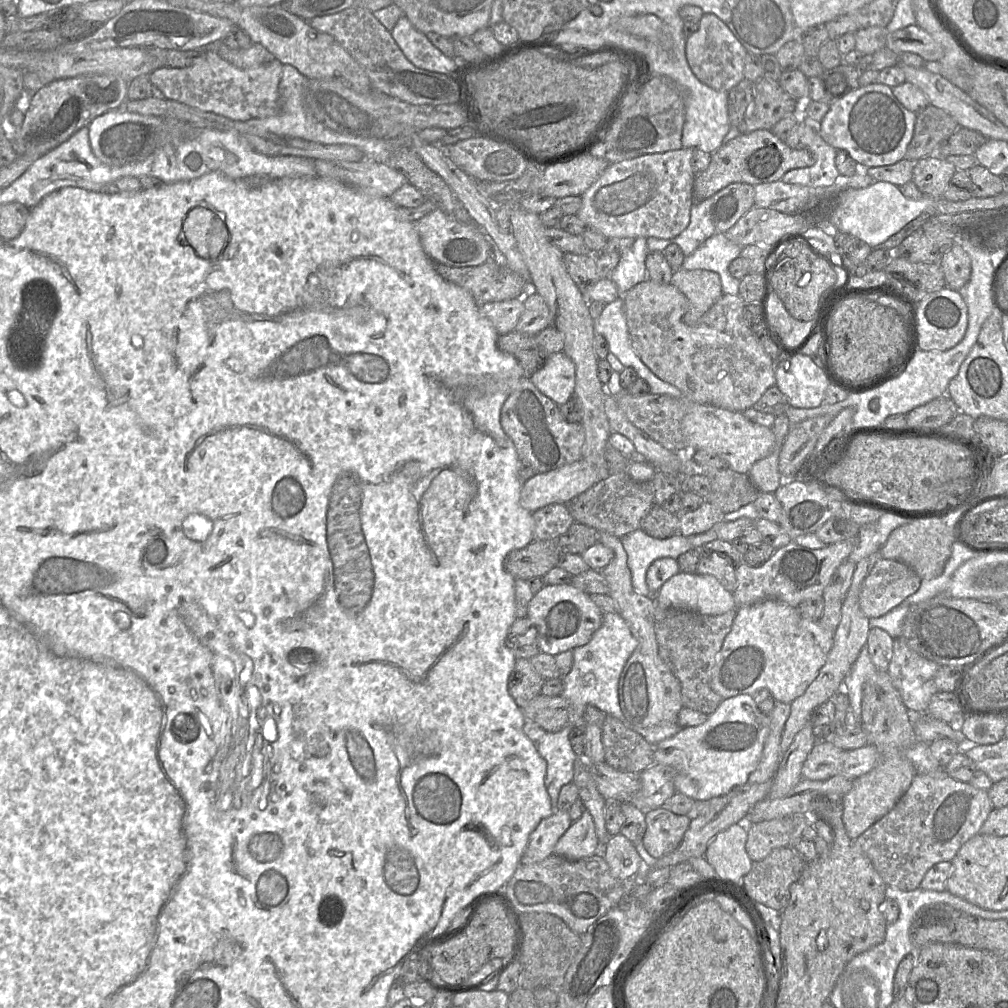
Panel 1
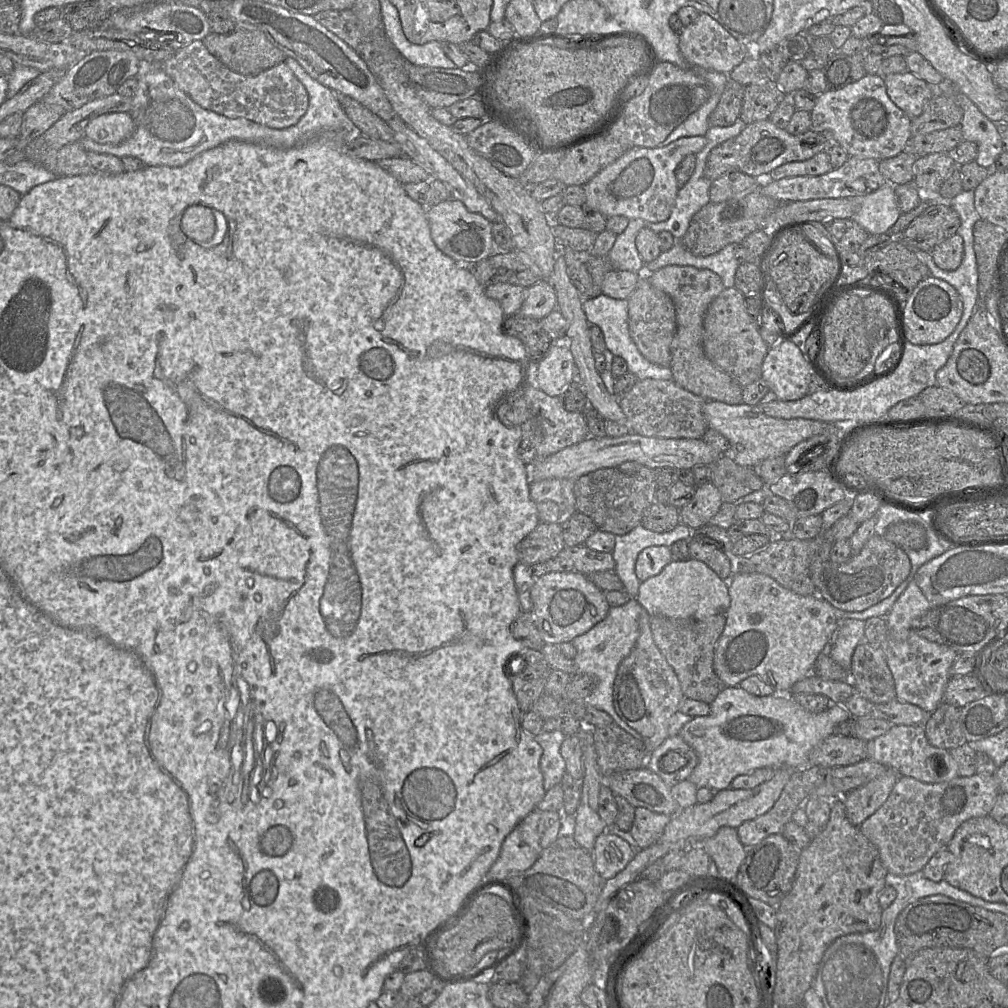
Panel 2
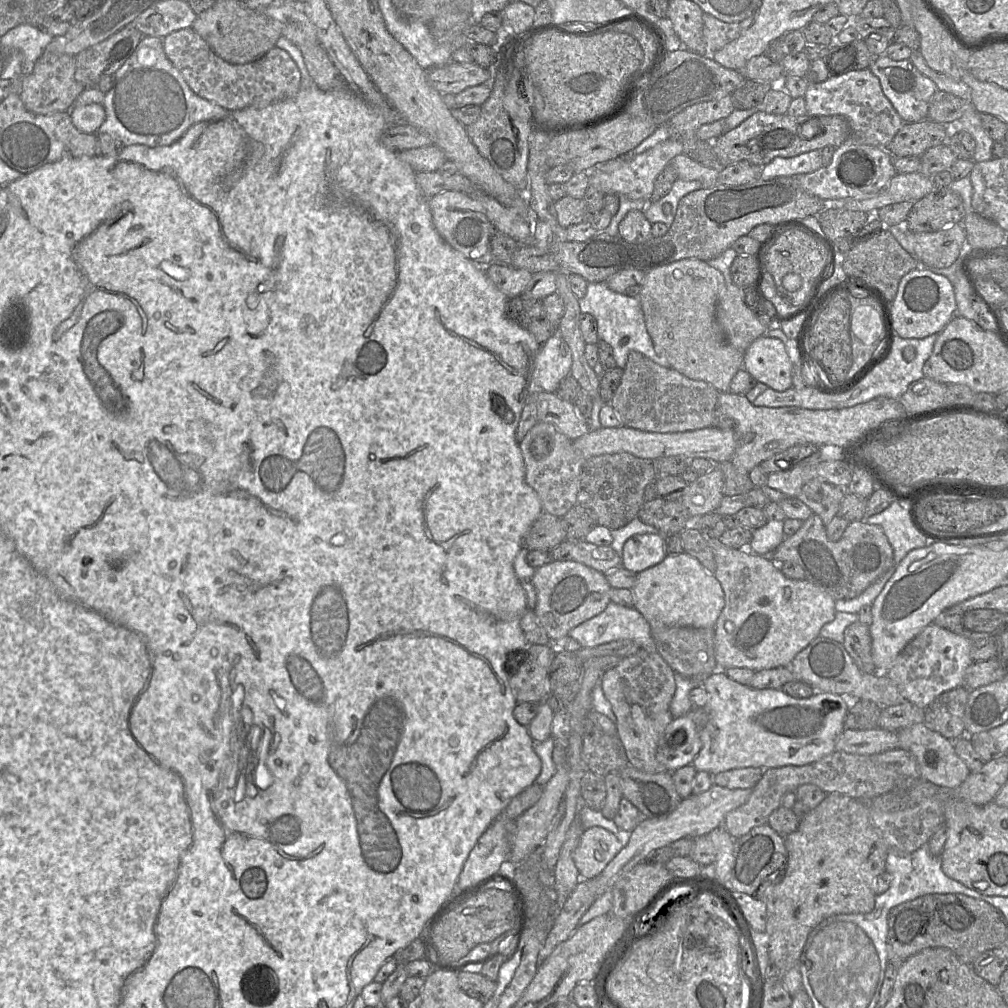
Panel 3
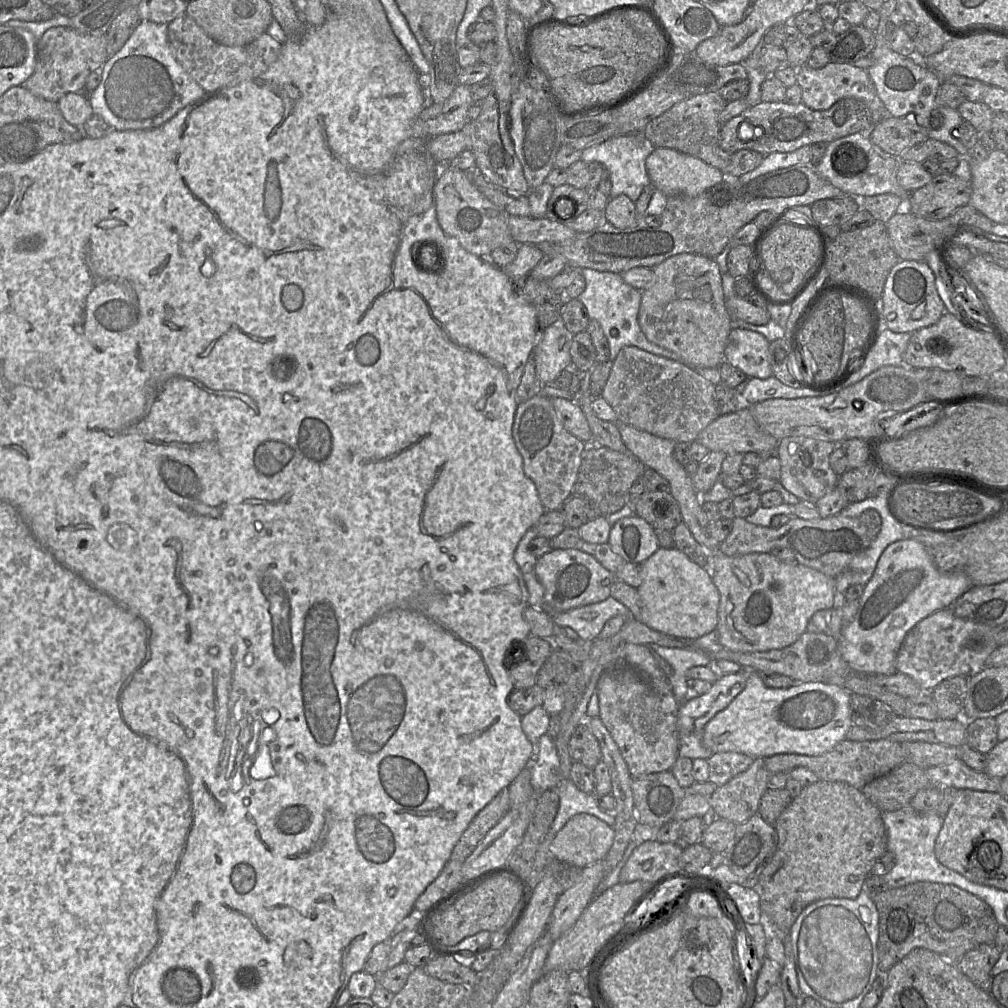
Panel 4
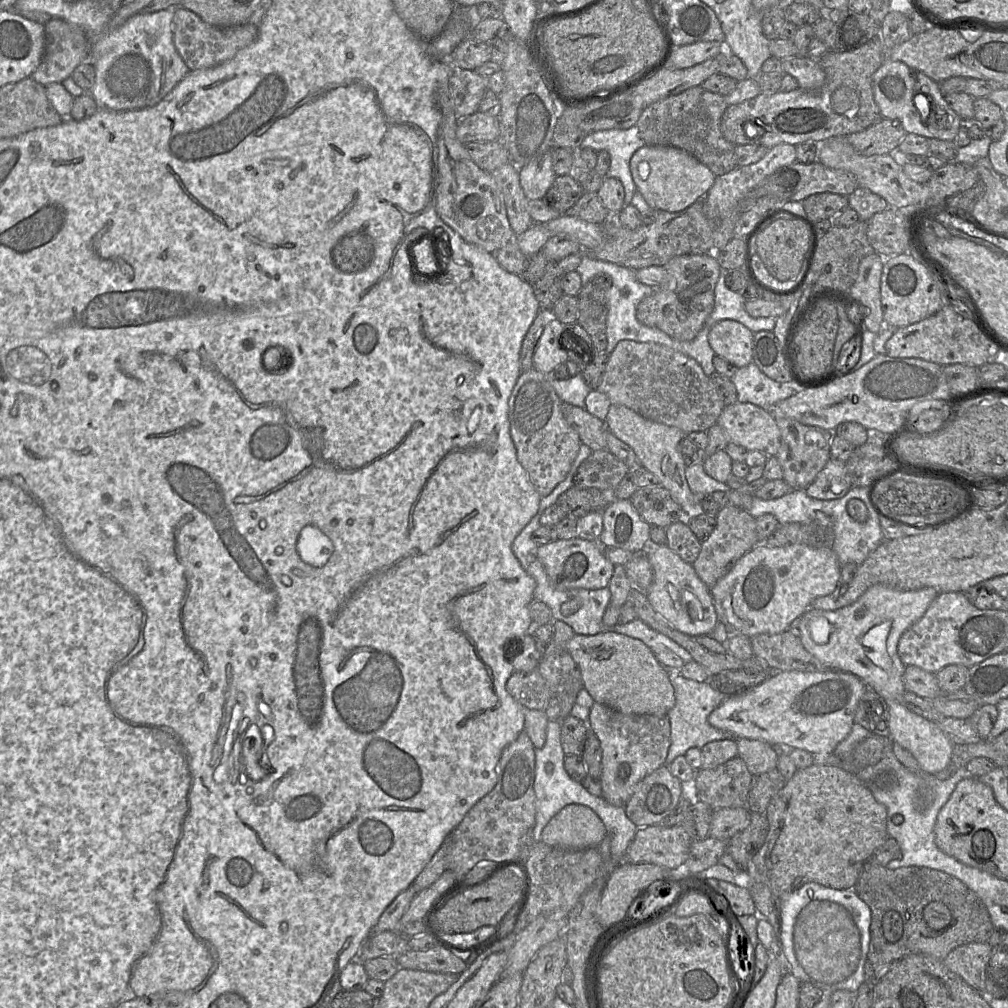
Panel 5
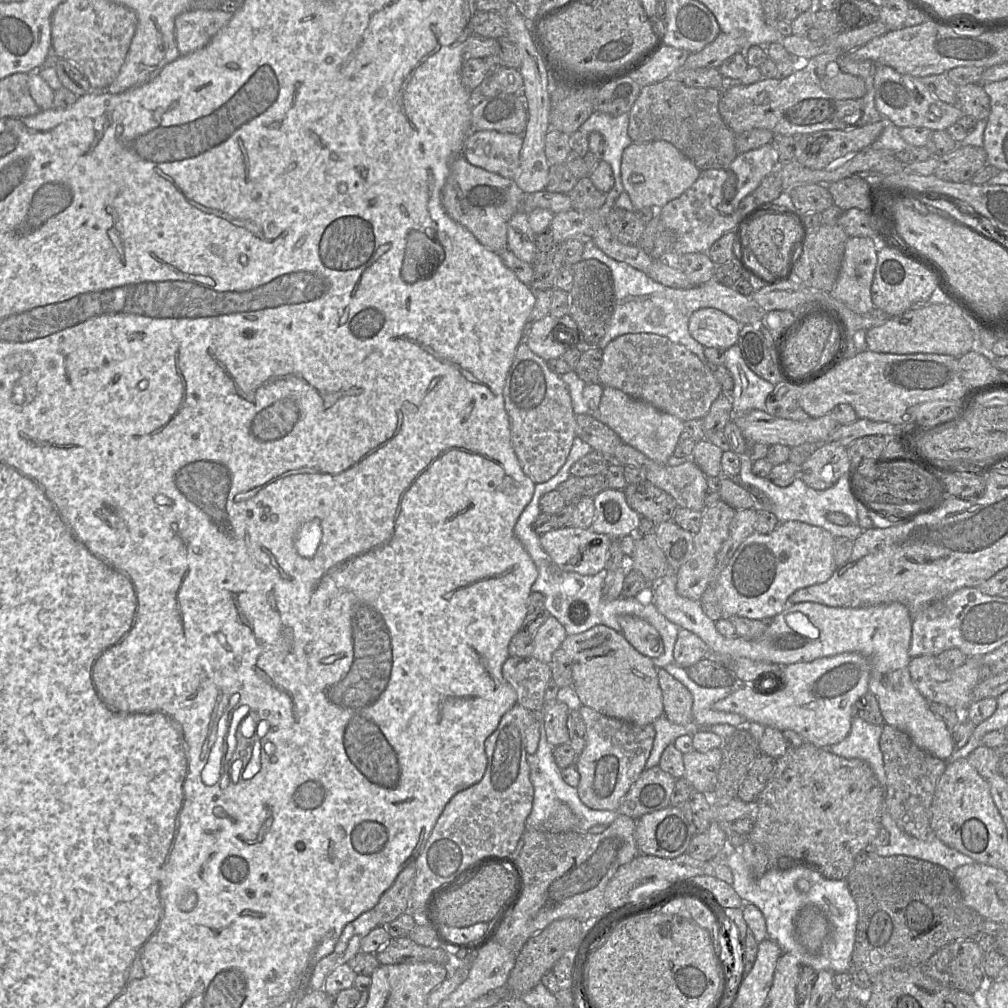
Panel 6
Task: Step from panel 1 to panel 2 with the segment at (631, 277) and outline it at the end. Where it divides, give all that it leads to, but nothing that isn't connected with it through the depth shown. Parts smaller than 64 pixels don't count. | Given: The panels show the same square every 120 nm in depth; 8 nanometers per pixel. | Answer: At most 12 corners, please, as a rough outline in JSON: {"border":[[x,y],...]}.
{"border":[[630,219],[608,255],[613,270],[642,277],[644,262],[635,239],[647,226]]}

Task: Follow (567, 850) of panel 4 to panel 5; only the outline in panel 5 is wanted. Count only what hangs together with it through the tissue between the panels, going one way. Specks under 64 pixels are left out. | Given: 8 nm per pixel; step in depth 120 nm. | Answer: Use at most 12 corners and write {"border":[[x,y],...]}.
{"border":[[569,804],[541,841],[565,850],[597,848],[606,827],[588,806]]}

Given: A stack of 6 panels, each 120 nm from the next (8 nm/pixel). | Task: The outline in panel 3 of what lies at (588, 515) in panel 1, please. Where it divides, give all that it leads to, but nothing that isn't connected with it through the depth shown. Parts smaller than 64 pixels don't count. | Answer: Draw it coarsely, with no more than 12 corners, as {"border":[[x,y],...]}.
{"border":[[584,460],[577,503],[610,531],[638,516],[654,462]]}

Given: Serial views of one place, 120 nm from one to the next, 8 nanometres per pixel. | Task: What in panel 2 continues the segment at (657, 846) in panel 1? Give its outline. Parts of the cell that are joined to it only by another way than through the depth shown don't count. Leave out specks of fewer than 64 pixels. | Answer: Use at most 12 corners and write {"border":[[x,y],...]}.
{"border":[[635,807],[629,833],[641,849],[659,840],[671,817]]}

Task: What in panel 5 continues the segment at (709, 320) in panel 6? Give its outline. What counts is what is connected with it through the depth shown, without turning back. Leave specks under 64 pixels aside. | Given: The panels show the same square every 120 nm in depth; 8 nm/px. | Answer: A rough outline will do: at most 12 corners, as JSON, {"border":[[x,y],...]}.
{"border":[[731,319],[708,325],[715,354],[737,368],[752,363],[753,334]]}

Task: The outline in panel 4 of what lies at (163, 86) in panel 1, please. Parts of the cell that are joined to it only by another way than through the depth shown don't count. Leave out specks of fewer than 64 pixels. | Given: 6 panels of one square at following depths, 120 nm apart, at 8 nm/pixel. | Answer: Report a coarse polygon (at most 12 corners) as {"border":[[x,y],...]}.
{"border":[[187,14],[168,23],[176,60],[206,93],[258,78],[282,44],[222,45]]}

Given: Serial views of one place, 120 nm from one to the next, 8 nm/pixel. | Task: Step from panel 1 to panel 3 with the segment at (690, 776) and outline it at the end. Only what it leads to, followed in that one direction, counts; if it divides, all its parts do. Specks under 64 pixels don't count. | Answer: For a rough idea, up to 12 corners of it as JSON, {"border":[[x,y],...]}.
{"border":[[717,670],[692,762],[711,775],[835,751],[849,702]]}

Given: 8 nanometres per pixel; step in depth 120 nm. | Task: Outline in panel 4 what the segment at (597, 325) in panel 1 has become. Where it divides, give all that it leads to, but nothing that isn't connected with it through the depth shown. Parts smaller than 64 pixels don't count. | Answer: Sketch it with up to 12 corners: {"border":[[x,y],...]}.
{"border":[[579,270],[578,300],[600,324],[609,360],[635,346],[683,362],[650,342],[638,321],[642,290],[620,273]]}

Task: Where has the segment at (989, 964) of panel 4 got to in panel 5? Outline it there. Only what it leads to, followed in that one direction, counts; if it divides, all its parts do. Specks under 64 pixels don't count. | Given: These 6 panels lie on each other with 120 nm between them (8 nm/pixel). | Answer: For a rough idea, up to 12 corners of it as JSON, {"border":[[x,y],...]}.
{"border":[[988,942],[953,949],[943,962],[983,993],[993,950]]}

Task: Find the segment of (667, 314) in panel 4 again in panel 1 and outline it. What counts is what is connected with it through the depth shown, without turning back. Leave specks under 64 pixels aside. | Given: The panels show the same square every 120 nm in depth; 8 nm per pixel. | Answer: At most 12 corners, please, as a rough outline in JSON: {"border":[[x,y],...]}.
{"border":[[675,270],[670,284],[688,299],[696,325],[723,295],[719,275]]}

